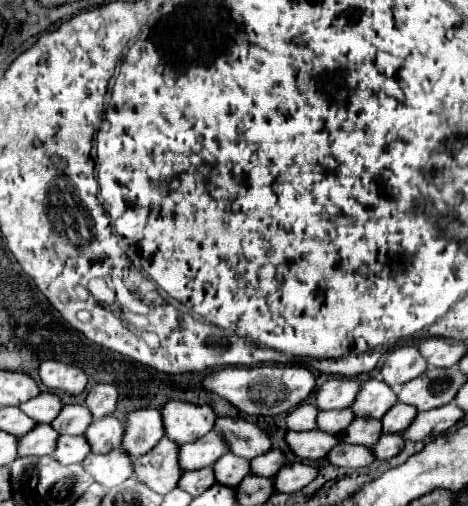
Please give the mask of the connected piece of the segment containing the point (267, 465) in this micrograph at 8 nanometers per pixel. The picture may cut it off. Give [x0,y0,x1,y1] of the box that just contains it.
[250,449,286,477]

